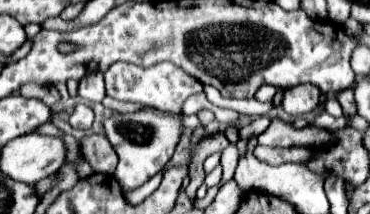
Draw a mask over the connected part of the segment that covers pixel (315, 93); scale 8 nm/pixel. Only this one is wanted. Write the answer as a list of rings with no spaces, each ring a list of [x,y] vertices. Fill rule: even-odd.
[[[302,83],[290,89],[284,89],[282,97],[282,109],[288,115],[302,115],[312,111],[320,101],[320,89],[310,83]]]

